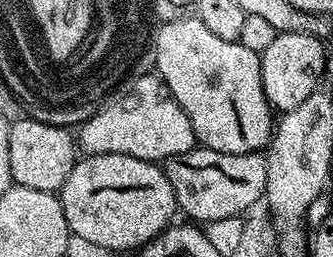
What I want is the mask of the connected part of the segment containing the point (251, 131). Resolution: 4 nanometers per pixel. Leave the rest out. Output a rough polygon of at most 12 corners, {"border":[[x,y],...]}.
{"border":[[195,16],[158,32],[159,77],[203,149],[255,154],[260,55]]}

